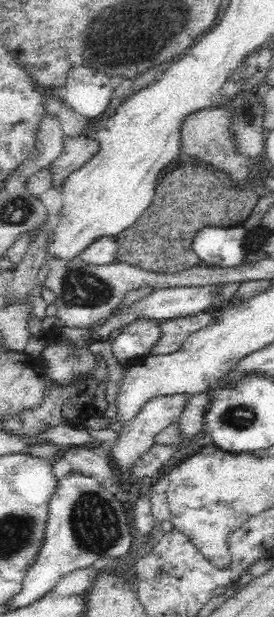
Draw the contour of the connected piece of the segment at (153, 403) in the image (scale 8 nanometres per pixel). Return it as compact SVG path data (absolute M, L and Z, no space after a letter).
M172 393L172 395L156 395L149 399L136 411L136 415L132 419L122 423L119 427L121 436L118 443L111 450L111 460L121 469L120 472L126 472L131 469L134 459L138 459L138 455L142 451L146 451L153 444L153 437L166 429L168 425L172 425L176 421L176 417L182 413L184 405L189 397L189 394Z

